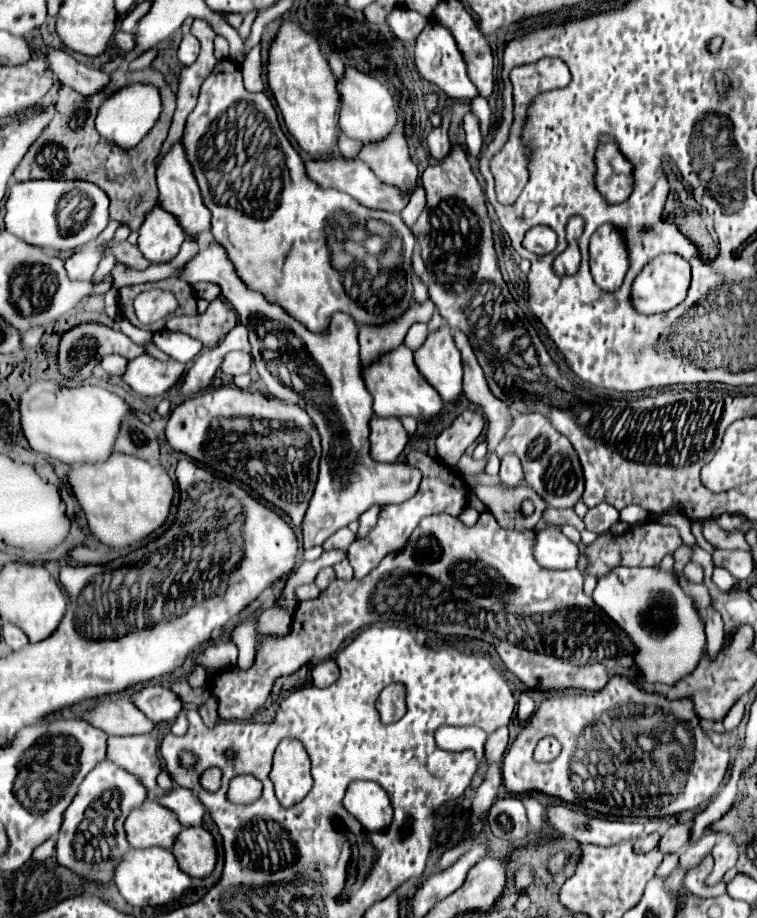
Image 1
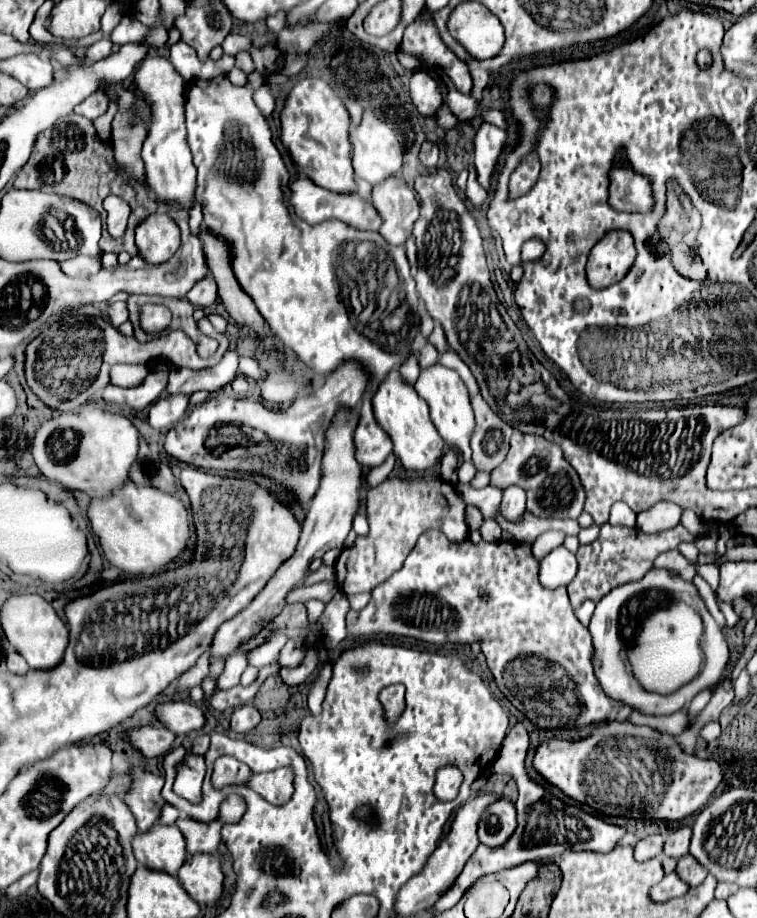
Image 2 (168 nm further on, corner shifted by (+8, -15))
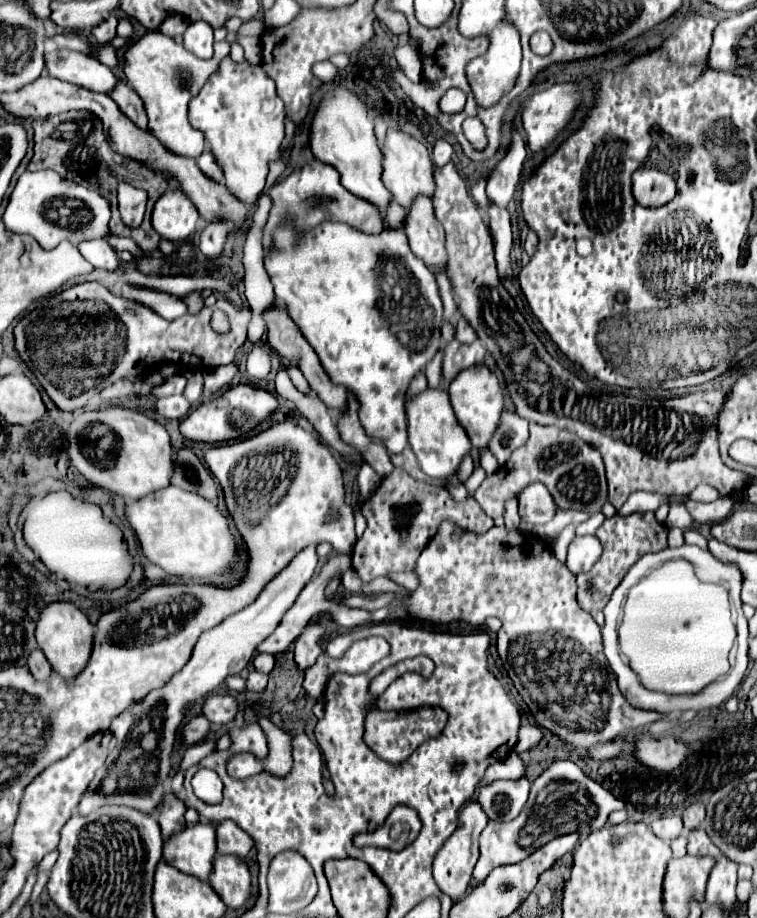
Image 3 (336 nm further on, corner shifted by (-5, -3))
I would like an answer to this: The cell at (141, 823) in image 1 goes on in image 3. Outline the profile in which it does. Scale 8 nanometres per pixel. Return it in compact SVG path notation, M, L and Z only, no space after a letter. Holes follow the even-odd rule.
M200 819L198 823L188 823L180 835L172 835L172 839L164 839L162 857L166 863L176 867L182 873L196 875L198 879L206 879L212 871L212 857L216 853L216 833L214 825L208 819Z

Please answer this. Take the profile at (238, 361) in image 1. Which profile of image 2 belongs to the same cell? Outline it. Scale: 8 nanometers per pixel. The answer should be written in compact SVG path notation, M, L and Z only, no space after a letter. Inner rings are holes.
M237 349L227 351L223 361L215 367L203 369L203 371L193 371L193 369L171 369L165 391L169 395L191 395L195 391L207 391L207 393L217 393L223 389L223 385L231 383L237 375L237 365L239 365L239 353Z

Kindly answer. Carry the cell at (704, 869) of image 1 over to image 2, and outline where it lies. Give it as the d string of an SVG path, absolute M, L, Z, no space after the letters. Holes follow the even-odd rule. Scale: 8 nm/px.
M683 855L677 863L677 875L687 881L691 887L703 883L703 879L707 877L707 871L703 865L699 865L699 861L693 855Z

